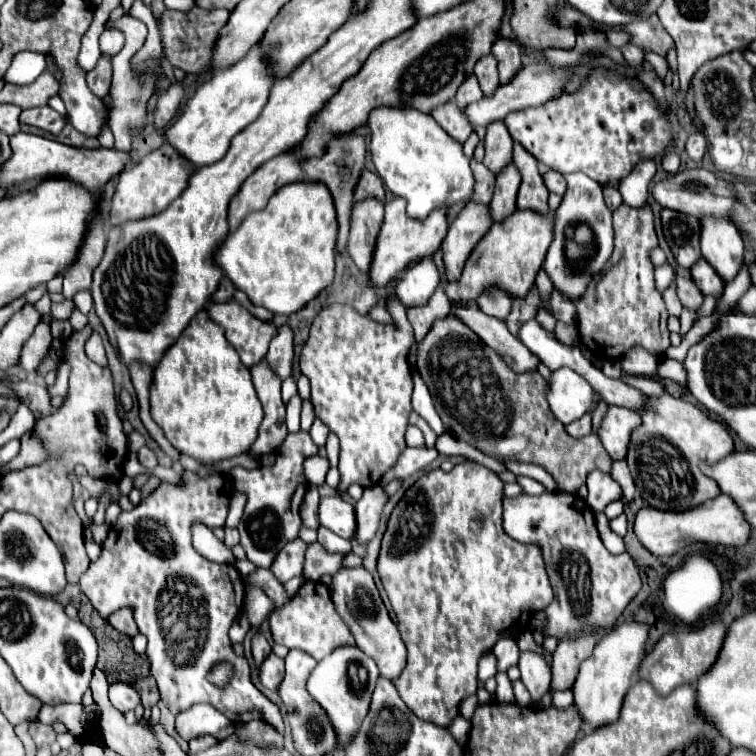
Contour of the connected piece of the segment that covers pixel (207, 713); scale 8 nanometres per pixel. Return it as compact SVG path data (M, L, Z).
M195 704L177 716L177 732L183 740L191 740L197 734L211 734L219 740L235 732L233 722L209 704Z

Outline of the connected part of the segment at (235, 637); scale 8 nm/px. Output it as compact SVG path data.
M243 610L243 612L239 614L239 618L235 618L235 622L233 622L231 630L229 630L229 638L231 638L231 642L233 642L233 644L243 642L245 634L249 632L249 628L251 628L251 624L249 624L249 620L247 620L247 612Z

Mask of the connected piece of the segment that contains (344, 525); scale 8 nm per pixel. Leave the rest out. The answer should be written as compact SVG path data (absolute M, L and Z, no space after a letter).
M341 496L321 498L317 516L319 516L319 526L327 526L341 538L351 540L355 536L355 528L357 528L355 526L355 510Z

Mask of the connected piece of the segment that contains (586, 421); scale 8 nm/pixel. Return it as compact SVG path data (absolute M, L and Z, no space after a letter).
M585 414L585 416L579 418L577 422L567 424L565 430L567 430L567 434L571 434L573 438L583 438L583 436L591 434L591 432L593 432L593 430L591 430L591 414Z

